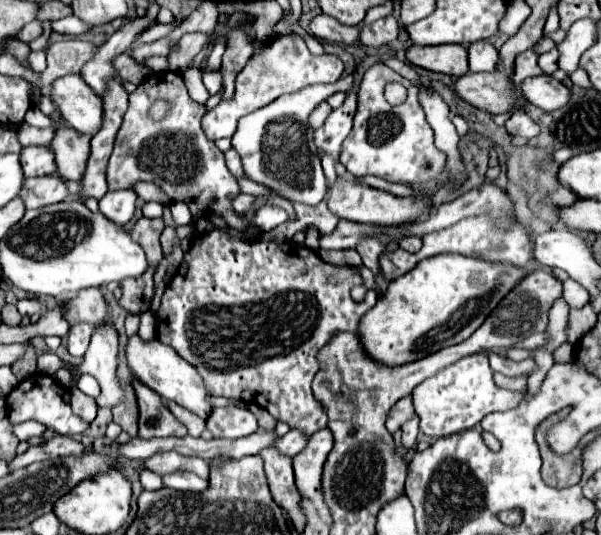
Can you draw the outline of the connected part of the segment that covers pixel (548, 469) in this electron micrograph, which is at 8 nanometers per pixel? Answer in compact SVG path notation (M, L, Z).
M546 448L540 450L542 454L542 478L556 488L572 486L582 478L582 454L578 450L558 456Z

